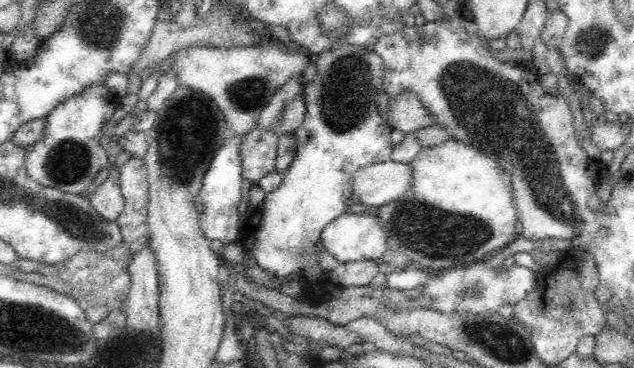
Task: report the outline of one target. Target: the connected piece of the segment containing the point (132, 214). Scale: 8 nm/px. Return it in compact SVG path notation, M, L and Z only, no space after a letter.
M133 155L118 172L125 206L117 222L122 232L123 245L128 247L133 241L149 233L146 221L149 200L148 172L141 155Z

